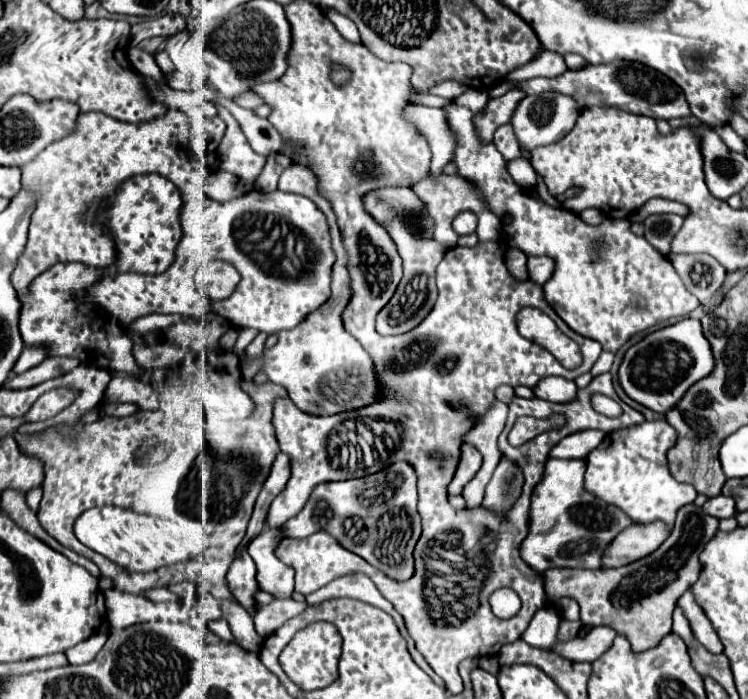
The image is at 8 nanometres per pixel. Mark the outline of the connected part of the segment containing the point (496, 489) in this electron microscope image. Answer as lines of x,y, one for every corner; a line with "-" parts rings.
503,458
499,462
491,482
487,484
485,498
483,498
481,506
503,514
507,508
513,506
513,502
521,494
521,486
523,486
521,470
515,464
511,464
509,460

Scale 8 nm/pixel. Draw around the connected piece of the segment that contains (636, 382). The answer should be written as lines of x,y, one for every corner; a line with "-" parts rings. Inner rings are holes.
687,318
687,320
681,320
681,322
673,324
673,326
651,332
641,342
633,344
625,352
625,358
623,358
621,366
619,366
619,384
625,390
625,394
629,398
633,398
635,402
643,404
645,408
649,408
653,412
667,414
671,408
677,406
677,402
683,398
687,388
693,386
697,380
705,378
711,370
713,370
713,354
709,352
709,342
705,340
705,336
701,332
701,322
693,320
693,318

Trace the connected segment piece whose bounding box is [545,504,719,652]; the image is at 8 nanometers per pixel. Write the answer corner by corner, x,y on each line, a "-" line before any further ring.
685,504
677,512
671,536
649,556
611,570
553,568
545,572
545,592
551,602
571,596
581,606
585,626
609,626
625,636
633,652
643,652
659,644
661,636
671,632
671,614
681,594
697,582
699,552
717,532
719,520
707,516
703,508

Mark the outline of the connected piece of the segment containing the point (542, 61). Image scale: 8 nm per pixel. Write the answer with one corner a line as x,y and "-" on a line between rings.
543,50
539,58
535,58
529,64
517,68
517,72
513,72
513,76
507,76
507,80
519,80
519,78
525,78
525,74
555,78
555,76
561,76
565,72
565,68
567,66
563,62
563,56
557,56
553,52

